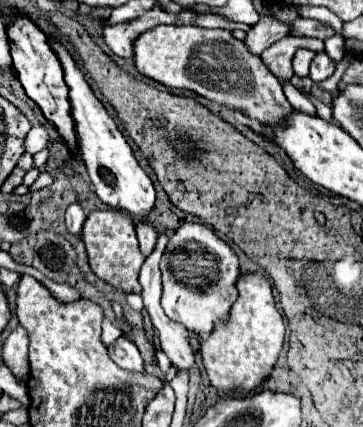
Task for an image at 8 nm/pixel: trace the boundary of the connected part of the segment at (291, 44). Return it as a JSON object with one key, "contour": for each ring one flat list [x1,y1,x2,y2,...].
{"contour":[[287,35,274,43,274,46,266,48,266,52,262,52,260,60,266,62,268,68,270,68,270,72,278,78,278,82,284,84,284,82,290,82,292,76,294,76,292,56,294,56,294,52,300,47,313,50,316,54,321,52,318,50,325,51,324,42,316,38]]}

